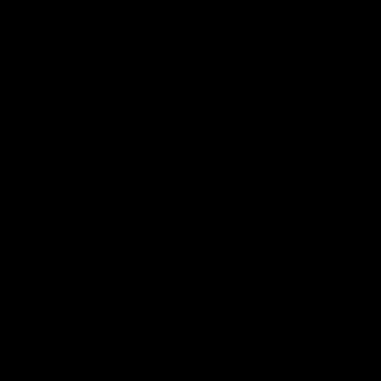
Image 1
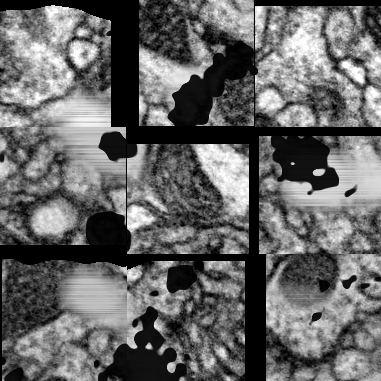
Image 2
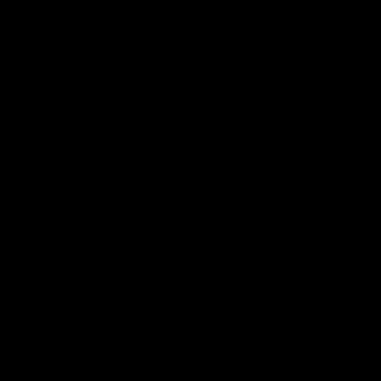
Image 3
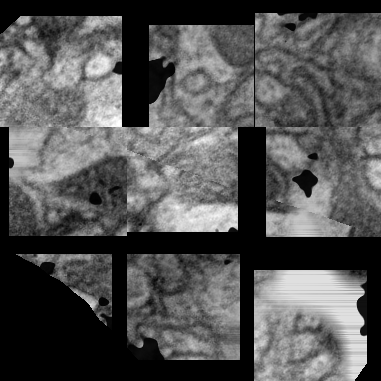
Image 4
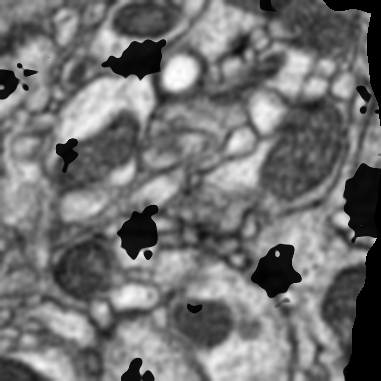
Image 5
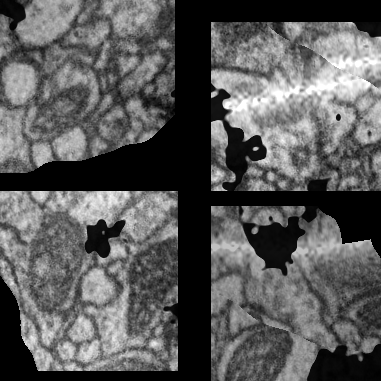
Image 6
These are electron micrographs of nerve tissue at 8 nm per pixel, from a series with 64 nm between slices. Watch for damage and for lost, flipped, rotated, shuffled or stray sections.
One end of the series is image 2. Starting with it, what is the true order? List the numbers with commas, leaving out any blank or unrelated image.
2, 4, 6, 5

